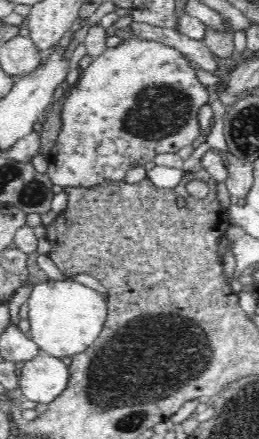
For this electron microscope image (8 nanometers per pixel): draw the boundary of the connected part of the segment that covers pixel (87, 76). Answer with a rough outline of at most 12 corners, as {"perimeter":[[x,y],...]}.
{"perimeter":[[135,36],[77,71],[48,177],[122,180],[200,136],[207,87]]}

